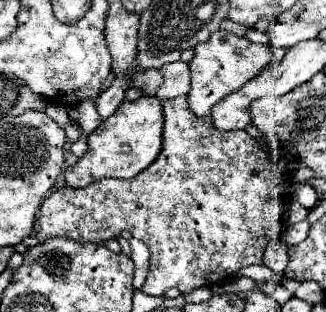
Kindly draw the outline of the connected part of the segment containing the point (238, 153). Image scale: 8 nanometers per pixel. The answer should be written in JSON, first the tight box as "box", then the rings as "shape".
{"box":[37,96,283,296],"shape":[[[187,96],[163,100],[163,114],[163,148],[151,166],[131,180],[101,178],[87,188],[59,188],[41,204],[37,232],[41,244],[51,238],[103,244],[105,240],[119,238],[123,230],[131,232],[133,238],[139,238],[151,250],[149,276],[141,288],[149,296],[163,296],[167,288],[179,288],[187,294],[199,286],[221,284],[233,278],[241,268],[261,264],[267,244],[279,238],[283,230],[283,204],[277,200],[273,204],[273,188],[277,188],[273,172],[279,170],[273,156],[265,154],[265,146],[245,130],[217,130],[211,118],[201,118],[191,112]]]}

